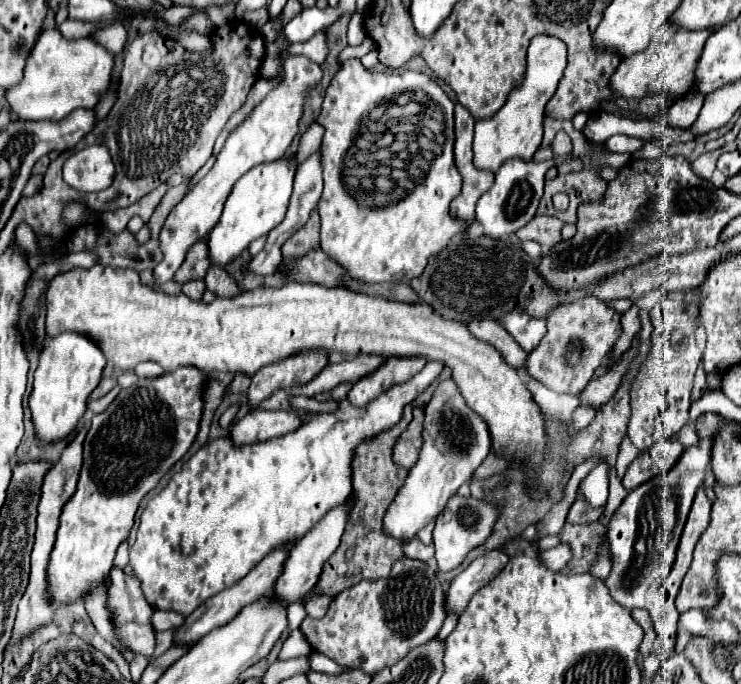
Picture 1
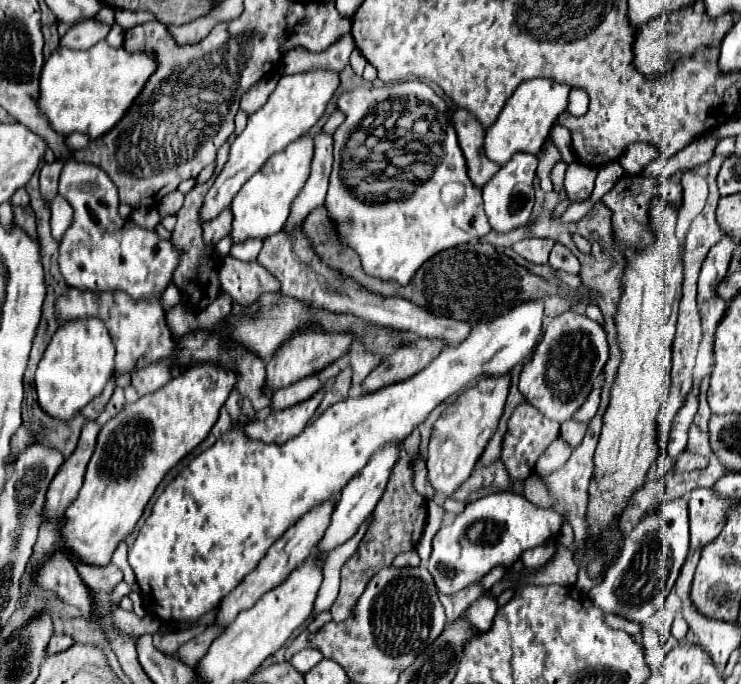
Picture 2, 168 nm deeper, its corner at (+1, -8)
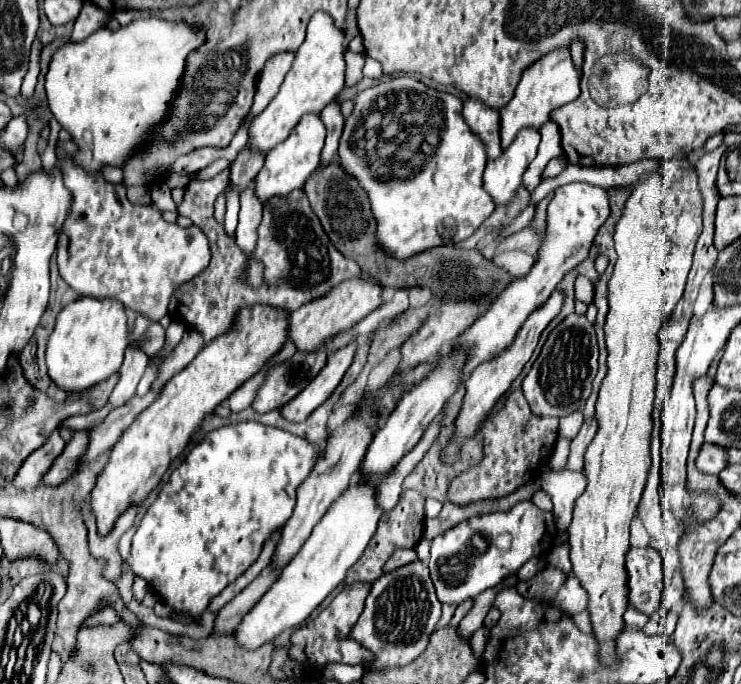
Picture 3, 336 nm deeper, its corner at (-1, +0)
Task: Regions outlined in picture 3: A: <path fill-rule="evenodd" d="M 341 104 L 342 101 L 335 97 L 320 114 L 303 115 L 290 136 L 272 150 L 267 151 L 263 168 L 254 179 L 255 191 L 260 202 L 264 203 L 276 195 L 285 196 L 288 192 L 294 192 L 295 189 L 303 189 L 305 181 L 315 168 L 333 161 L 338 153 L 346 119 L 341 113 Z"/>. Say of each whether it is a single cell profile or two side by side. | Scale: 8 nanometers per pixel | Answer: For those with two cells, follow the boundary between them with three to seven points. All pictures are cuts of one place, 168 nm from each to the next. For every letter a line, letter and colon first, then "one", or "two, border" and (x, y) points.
A: two, border (320, 114), (325, 129), (319, 158), (321, 163)

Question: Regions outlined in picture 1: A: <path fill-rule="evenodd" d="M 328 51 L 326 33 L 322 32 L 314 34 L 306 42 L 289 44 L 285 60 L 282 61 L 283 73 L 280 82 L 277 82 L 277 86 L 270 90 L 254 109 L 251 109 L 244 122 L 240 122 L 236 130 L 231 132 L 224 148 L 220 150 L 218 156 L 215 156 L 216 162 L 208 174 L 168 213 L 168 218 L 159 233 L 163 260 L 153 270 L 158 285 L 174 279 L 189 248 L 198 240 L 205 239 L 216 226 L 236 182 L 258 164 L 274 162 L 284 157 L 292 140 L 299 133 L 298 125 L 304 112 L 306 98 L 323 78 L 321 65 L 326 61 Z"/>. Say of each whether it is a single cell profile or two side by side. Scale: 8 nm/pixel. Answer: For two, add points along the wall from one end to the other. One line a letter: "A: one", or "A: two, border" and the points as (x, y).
A: two, border (287, 54), (304, 55), (320, 65)

